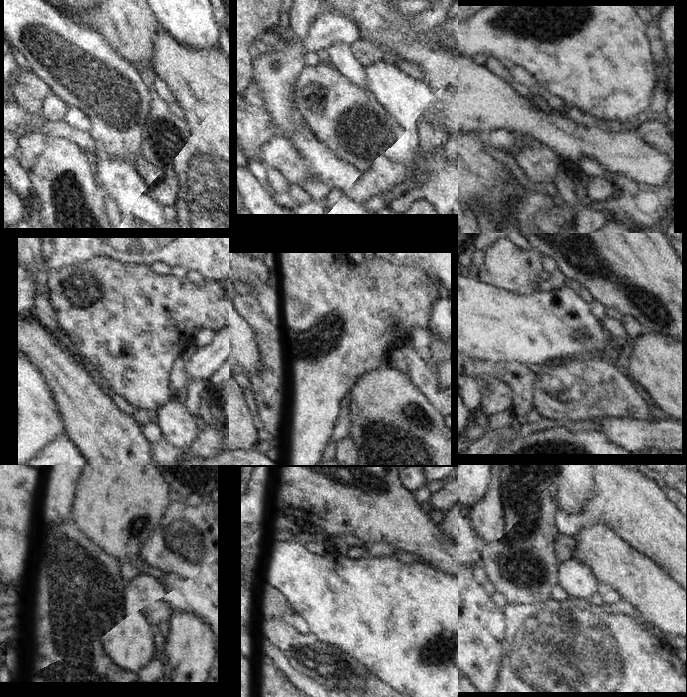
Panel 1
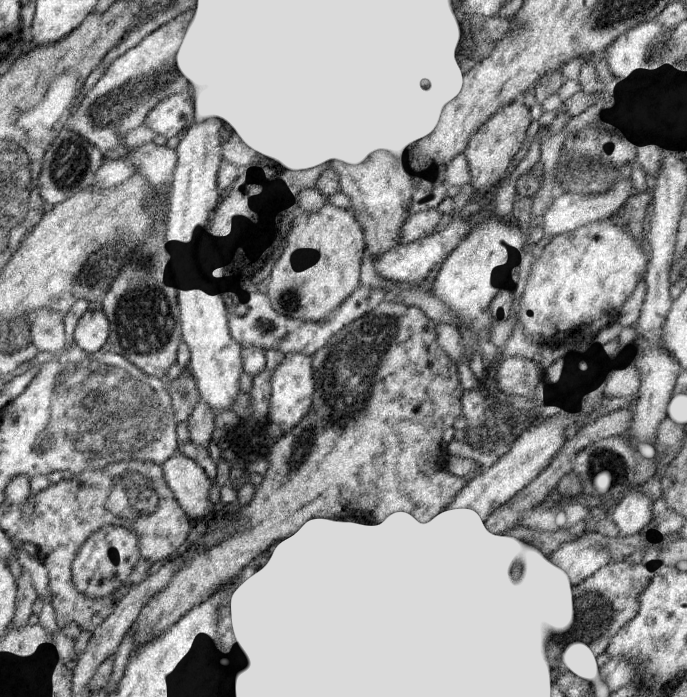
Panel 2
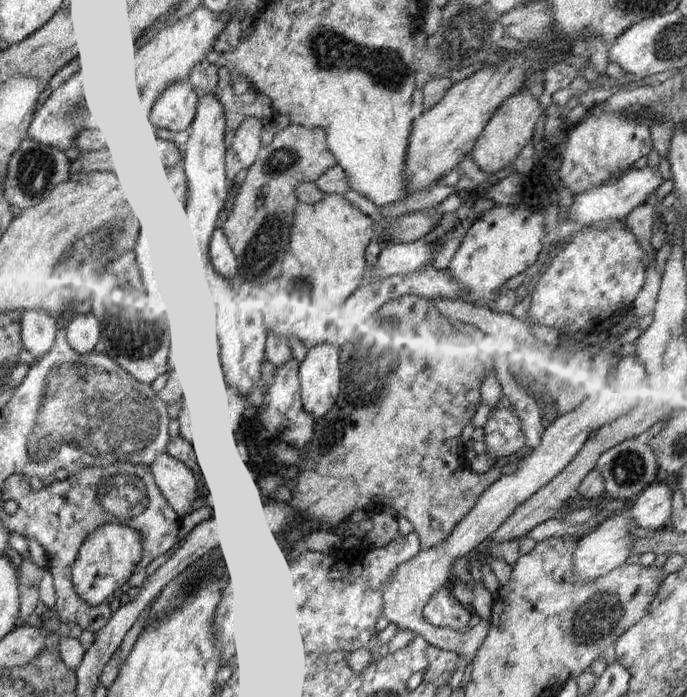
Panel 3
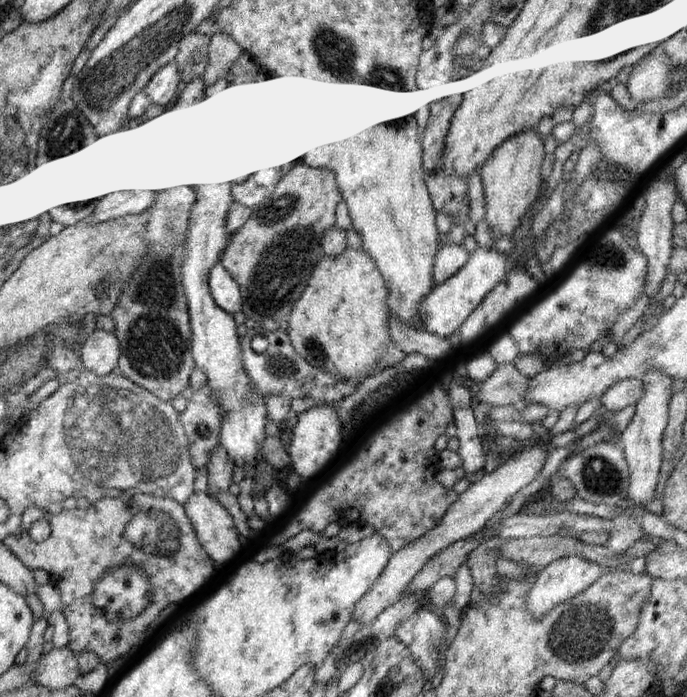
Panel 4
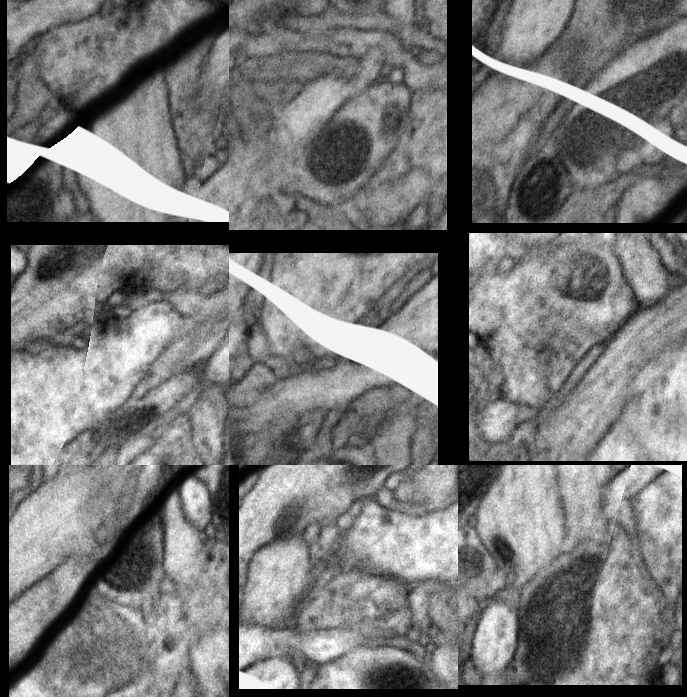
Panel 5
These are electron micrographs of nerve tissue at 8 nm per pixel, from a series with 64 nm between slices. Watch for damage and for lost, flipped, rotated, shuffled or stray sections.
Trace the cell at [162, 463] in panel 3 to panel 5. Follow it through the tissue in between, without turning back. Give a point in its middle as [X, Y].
[644, 266]

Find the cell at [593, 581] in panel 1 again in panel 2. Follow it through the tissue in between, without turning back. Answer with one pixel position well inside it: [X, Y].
[92, 333]

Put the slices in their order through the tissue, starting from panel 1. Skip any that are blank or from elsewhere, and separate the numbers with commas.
1, 5, 4, 2, 3

